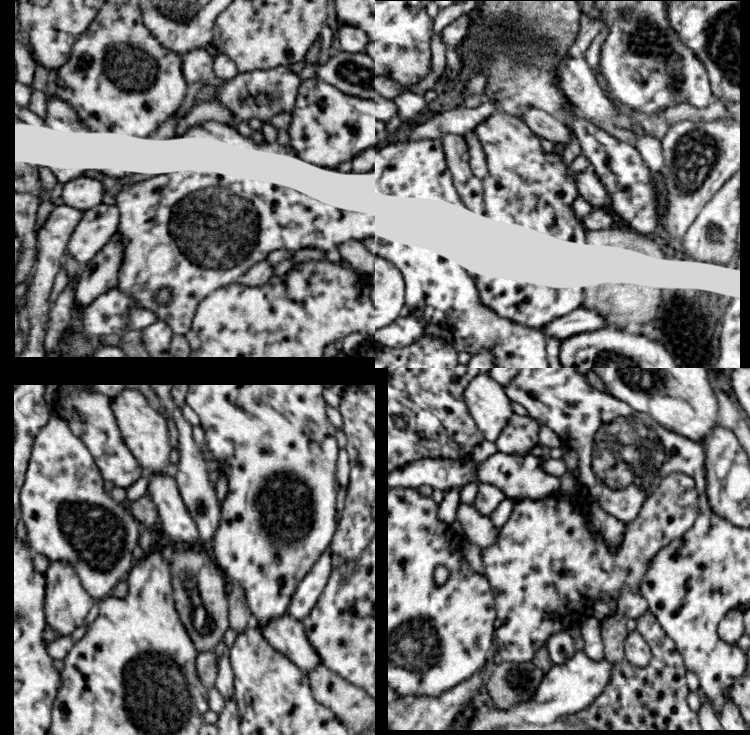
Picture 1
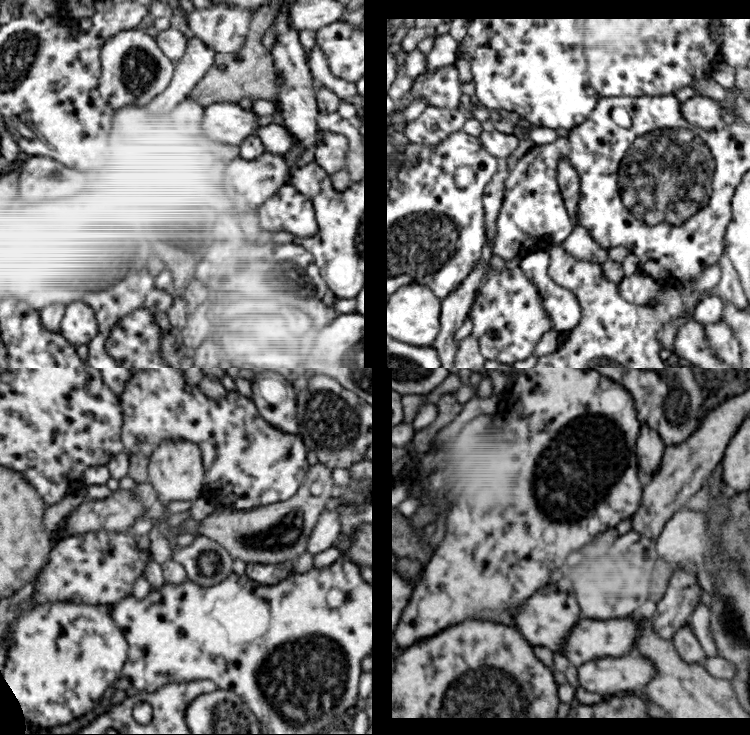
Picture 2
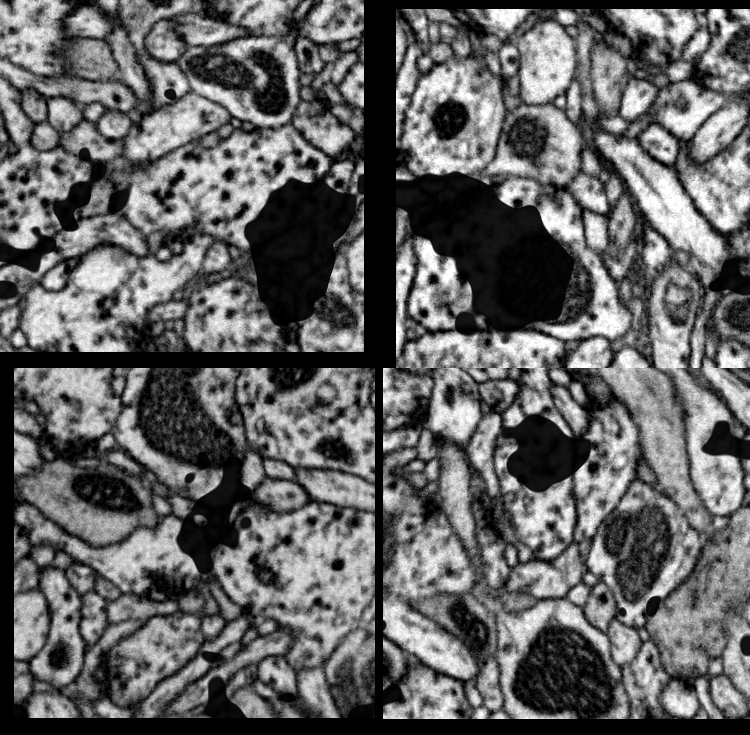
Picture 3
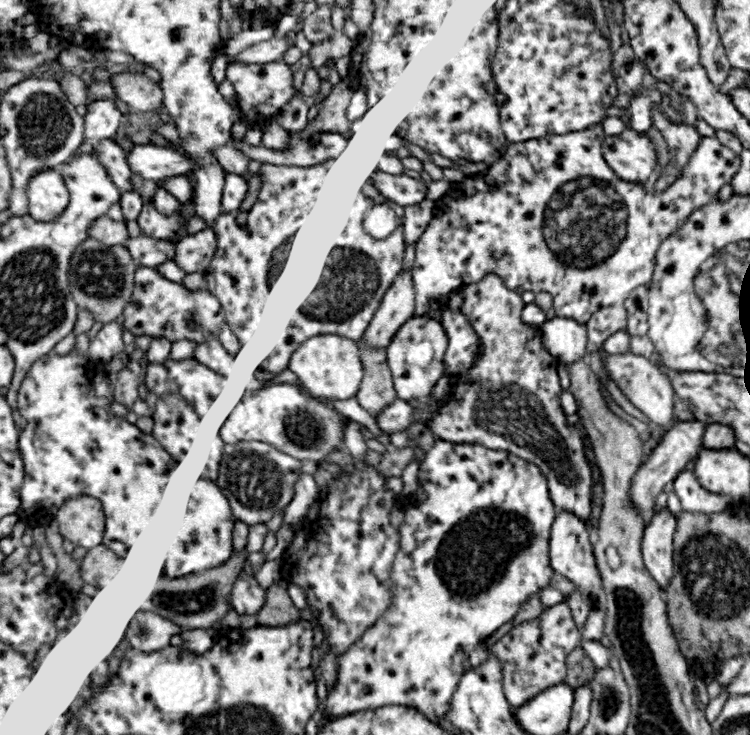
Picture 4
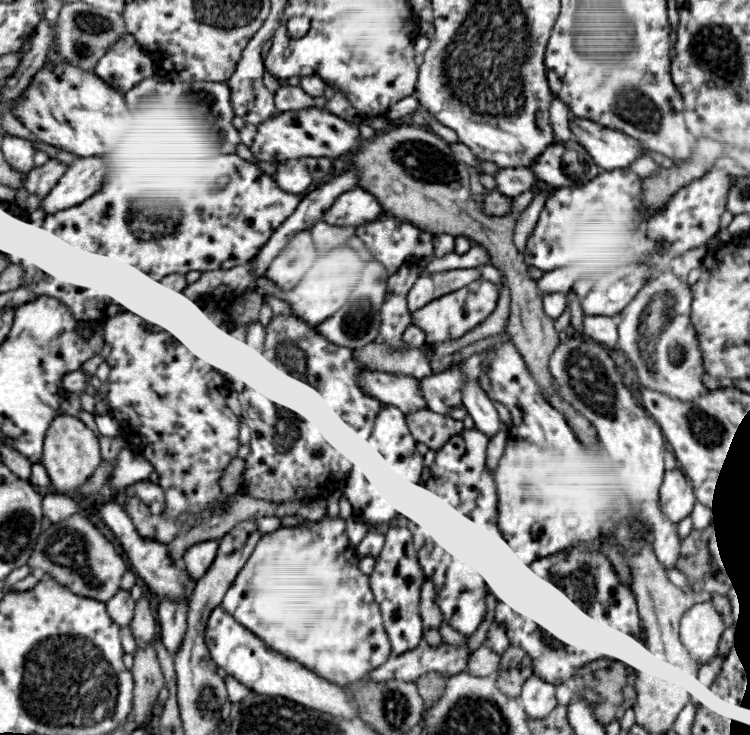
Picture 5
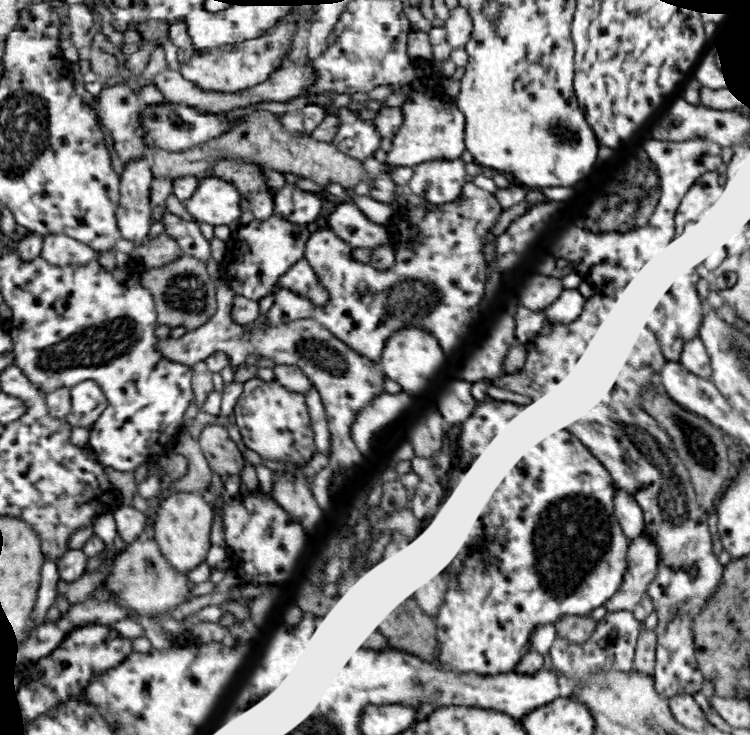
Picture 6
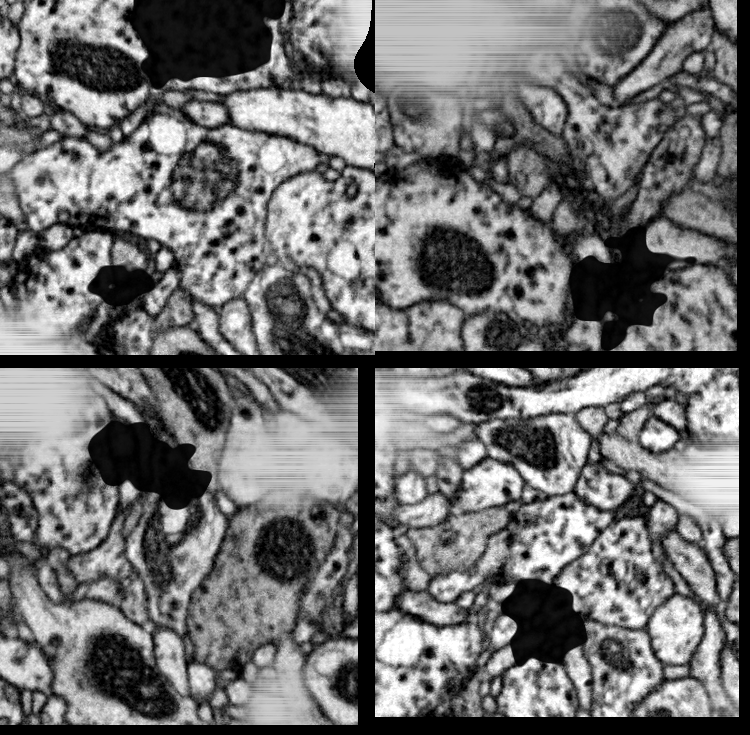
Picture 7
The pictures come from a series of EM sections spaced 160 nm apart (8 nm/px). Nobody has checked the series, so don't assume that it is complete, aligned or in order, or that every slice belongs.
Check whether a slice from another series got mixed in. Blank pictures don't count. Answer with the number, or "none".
none

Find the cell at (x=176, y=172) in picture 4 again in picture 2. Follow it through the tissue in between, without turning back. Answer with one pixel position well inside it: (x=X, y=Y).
(x=225, y=123)

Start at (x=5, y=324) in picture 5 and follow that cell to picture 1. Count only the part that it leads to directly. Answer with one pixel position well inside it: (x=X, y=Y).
(x=100, y=275)

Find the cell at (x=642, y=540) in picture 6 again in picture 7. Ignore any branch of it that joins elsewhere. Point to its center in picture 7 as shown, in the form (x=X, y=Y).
(x=107, y=561)

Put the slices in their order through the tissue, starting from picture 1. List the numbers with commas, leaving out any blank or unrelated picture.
1, 5, 3, 7, 6, 2, 4

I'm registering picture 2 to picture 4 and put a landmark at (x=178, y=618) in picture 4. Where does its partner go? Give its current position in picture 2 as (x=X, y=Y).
(x=245, y=553)

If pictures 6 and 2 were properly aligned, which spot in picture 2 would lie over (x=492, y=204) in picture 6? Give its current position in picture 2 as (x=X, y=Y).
(x=491, y=148)

